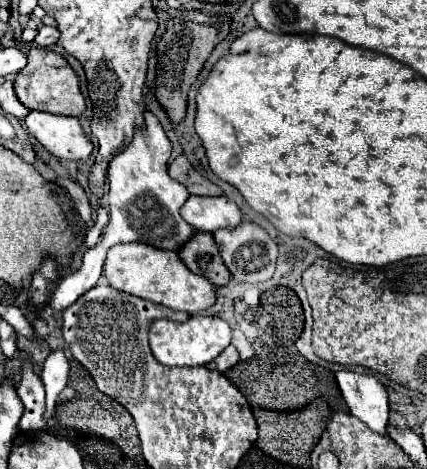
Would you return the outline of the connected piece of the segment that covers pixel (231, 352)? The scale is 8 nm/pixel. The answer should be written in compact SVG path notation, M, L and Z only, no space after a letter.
M229 345L229 347L215 359L215 363L217 363L217 371L225 373L225 371L227 371L229 367L233 367L237 361L239 361L239 353L237 353L237 349L235 349L233 345Z

